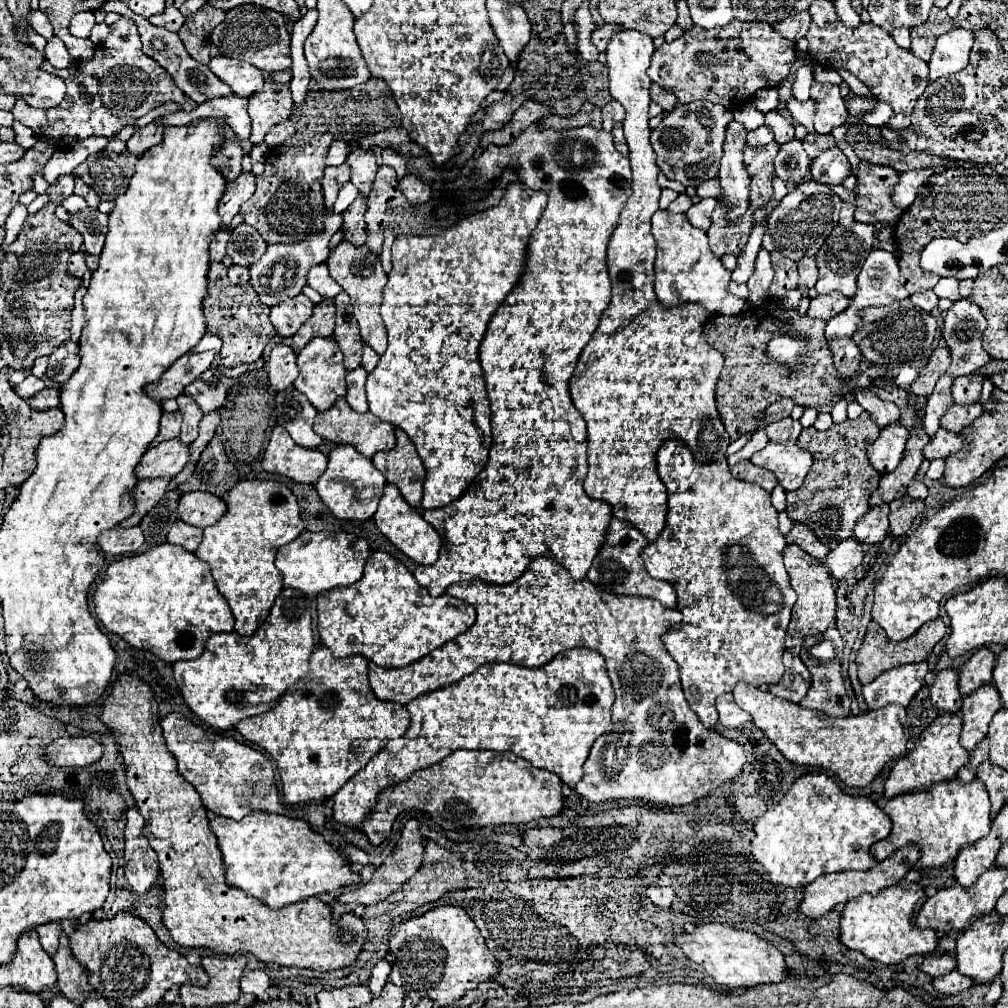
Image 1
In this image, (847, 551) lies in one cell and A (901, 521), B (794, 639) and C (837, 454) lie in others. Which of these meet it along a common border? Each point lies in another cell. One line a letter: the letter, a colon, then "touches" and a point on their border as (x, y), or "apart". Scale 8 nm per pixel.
A: apart
B: touches (828, 569)
C: touches (840, 542)

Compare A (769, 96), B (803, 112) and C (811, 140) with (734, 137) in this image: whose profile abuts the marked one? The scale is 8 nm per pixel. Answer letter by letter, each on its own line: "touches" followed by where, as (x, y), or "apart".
A: apart
B: apart
C: apart

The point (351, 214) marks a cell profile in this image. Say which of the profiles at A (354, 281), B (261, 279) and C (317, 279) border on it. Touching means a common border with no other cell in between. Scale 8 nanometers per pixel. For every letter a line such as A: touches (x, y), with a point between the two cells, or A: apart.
A: touches (354, 244)
B: touches (342, 221)
C: apart

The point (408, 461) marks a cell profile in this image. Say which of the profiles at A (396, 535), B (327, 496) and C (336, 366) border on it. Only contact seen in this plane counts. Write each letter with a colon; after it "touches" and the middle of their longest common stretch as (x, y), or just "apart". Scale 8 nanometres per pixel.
A: touches (401, 494)
B: touches (378, 470)
C: apart

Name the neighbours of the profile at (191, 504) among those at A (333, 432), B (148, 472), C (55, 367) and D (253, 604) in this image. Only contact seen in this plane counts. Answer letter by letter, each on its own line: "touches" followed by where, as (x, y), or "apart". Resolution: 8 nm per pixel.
A: apart
B: apart
C: apart
D: touches (221, 516)

